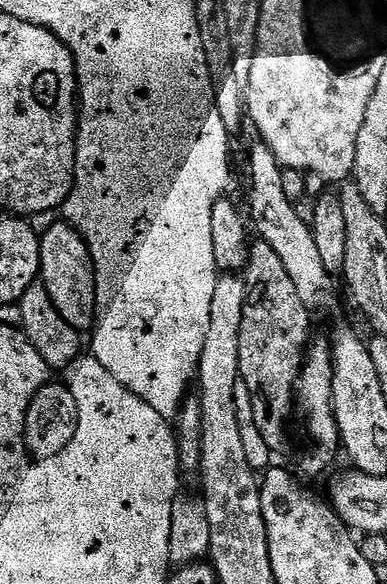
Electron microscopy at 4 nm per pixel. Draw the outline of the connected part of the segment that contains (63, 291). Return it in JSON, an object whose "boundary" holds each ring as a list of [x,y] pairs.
{"boundary":[[[67,223],[52,225],[40,233],[40,276],[54,307],[76,329],[88,331],[96,319],[96,272],[92,256],[80,232]]]}

